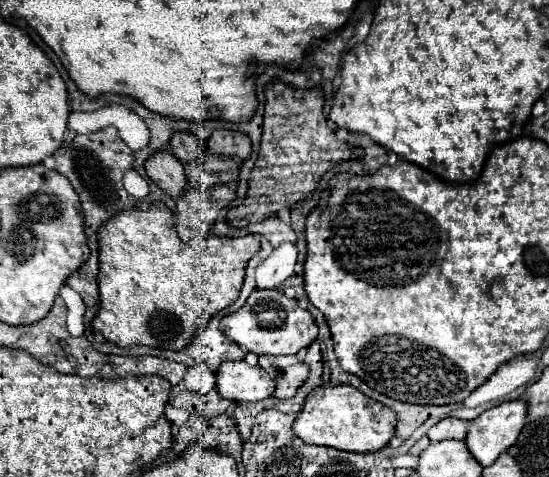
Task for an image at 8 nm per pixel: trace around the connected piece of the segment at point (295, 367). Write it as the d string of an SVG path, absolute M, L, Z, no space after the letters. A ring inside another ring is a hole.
M258 356L258 366L276 380L274 396L280 400L292 398L308 378L308 366L296 356Z

